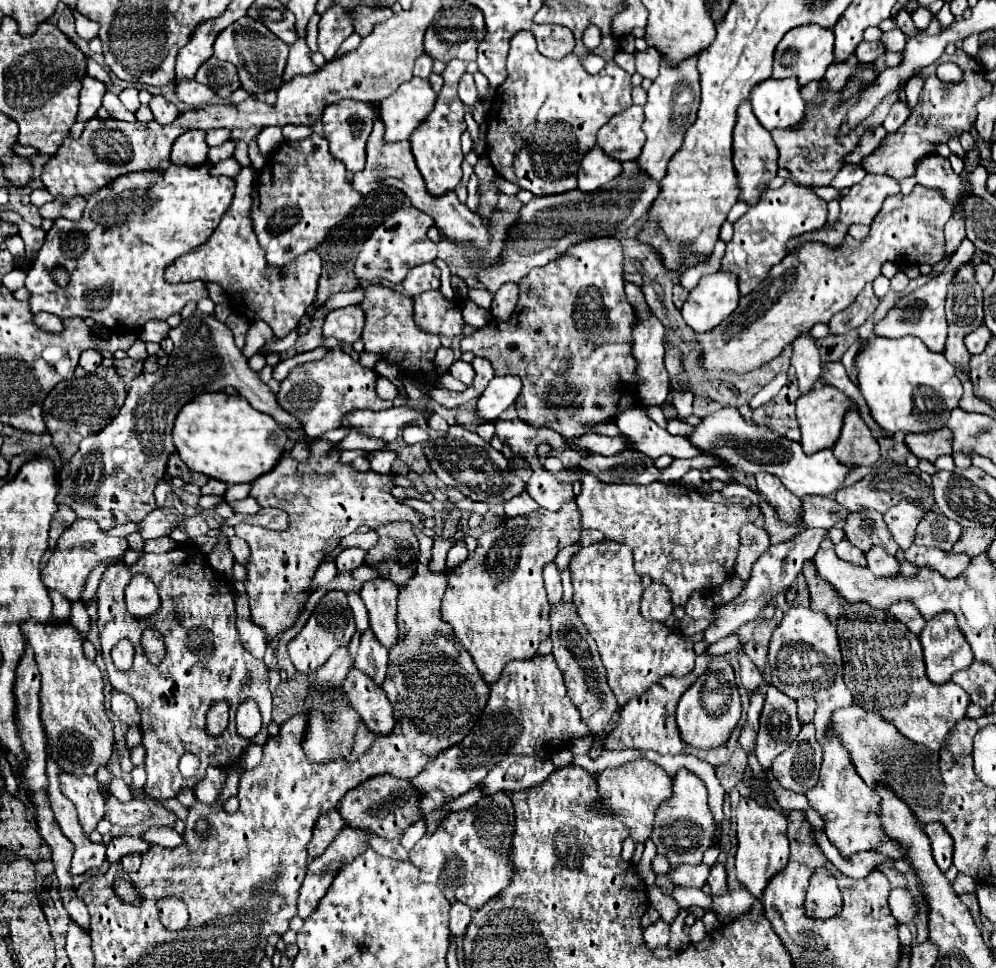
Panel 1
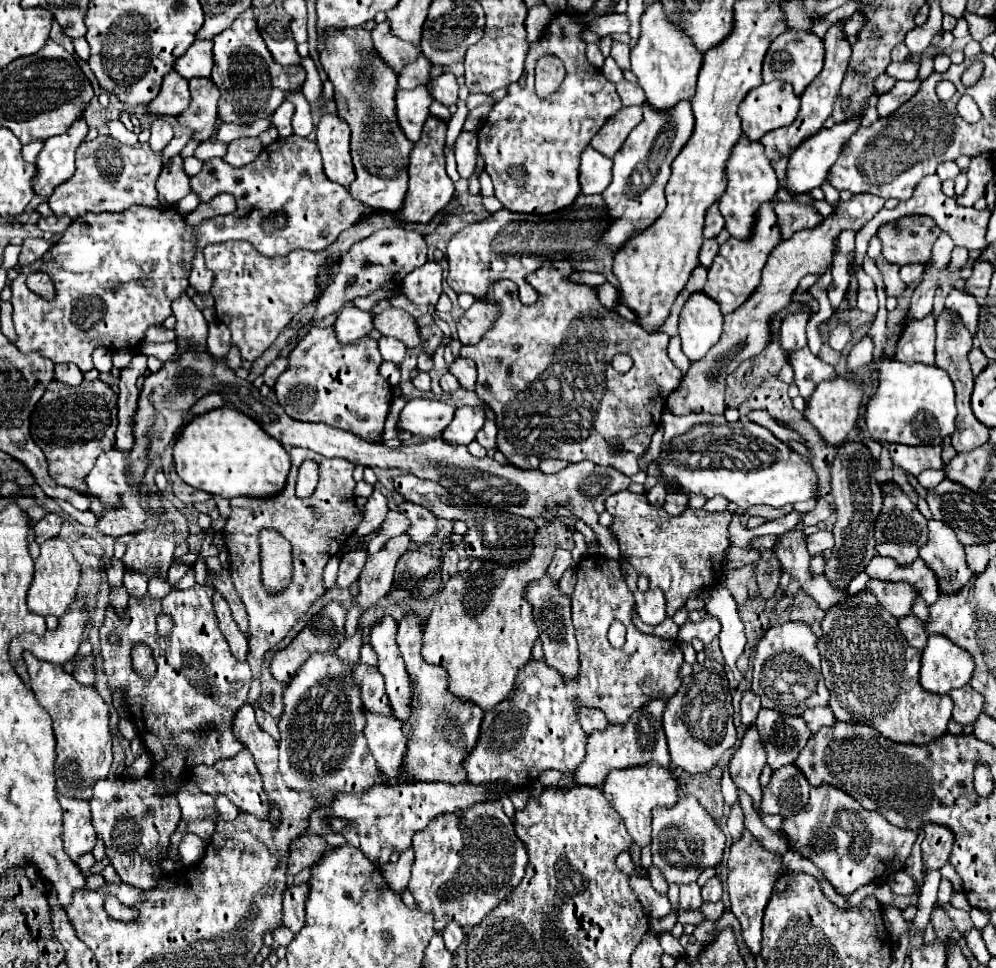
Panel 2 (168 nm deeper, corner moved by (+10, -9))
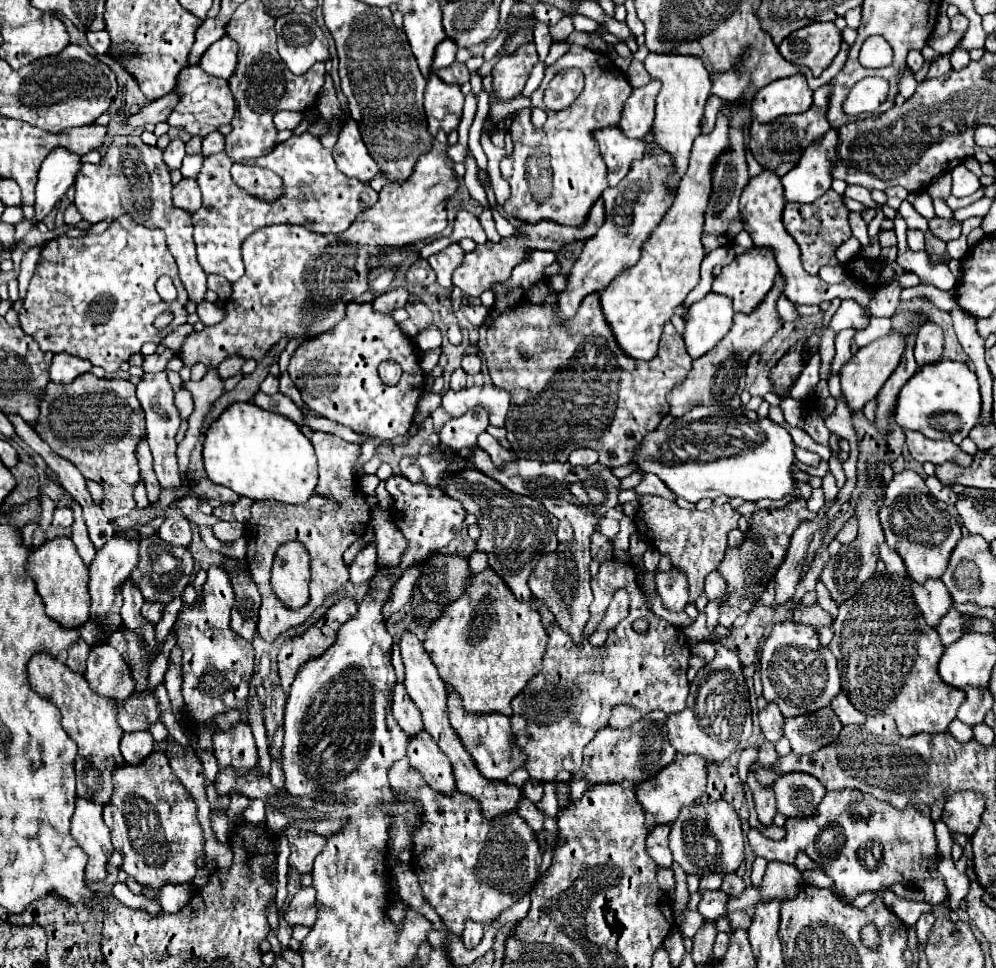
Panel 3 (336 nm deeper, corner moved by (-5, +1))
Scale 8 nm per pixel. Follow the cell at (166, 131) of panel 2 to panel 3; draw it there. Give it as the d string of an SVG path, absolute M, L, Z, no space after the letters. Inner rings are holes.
M174 136L172 142L166 146L164 150L164 162L168 162L168 168L174 170L174 168L180 168L182 164L182 158L184 158L184 142L180 136Z

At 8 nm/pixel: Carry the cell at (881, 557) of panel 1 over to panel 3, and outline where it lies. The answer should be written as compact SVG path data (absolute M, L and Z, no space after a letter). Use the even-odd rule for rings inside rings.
M930 578L930 582L924 582L924 586L916 586L916 582L912 582L912 594L924 614L924 620L932 628L952 608L952 596L942 580Z

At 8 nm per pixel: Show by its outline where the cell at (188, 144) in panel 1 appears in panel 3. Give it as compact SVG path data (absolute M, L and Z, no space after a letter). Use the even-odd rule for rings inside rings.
M182 178L174 186L172 196L174 196L174 206L180 206L180 208L190 210L190 212L196 212L200 208L200 202L202 202L200 188L196 186L196 180L192 180L192 178Z

